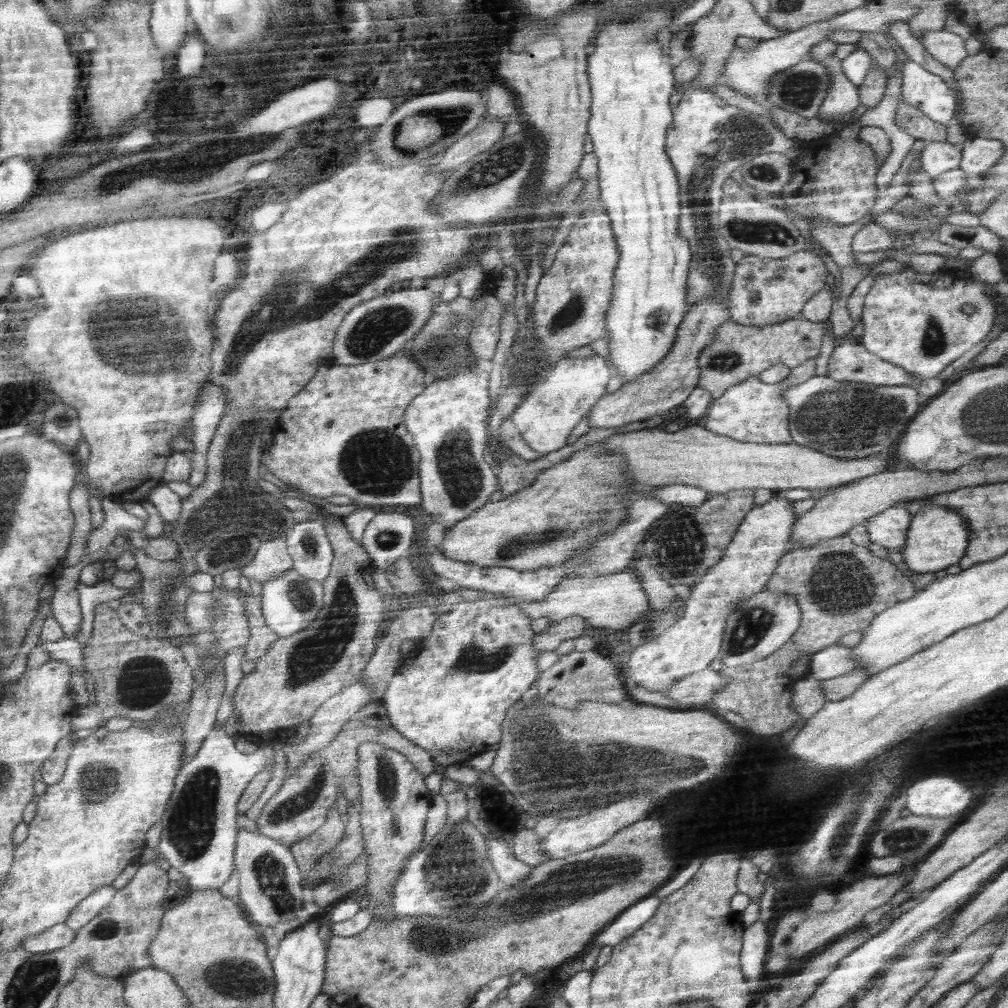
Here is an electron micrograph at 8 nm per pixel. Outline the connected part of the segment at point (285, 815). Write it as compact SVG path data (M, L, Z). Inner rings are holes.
M382 700L374 701L355 712L350 722L343 727L336 738L332 739L332 742L328 743L328 746L312 752L307 756L306 764L295 768L295 774L286 778L284 788L280 787L280 796L276 796L276 800L268 800L268 808L263 808L262 814L255 821L258 826L256 832L280 841L280 844L290 846L292 842L298 842L300 838L310 836L326 822L328 810L336 806L338 796L344 796L349 803L352 800L359 800L362 795L362 785L359 783L358 744L367 743L370 740L380 742L402 753L424 776L432 774L435 770L431 753L394 727L387 716Z

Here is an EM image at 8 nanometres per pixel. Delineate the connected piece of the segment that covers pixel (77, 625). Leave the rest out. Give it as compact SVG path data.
M100 548L96 552L88 553L81 557L81 561L70 568L61 571L56 580L57 591L52 600L52 610L55 618L61 623L66 632L66 637L74 637L84 626L84 612L80 606L80 592L78 592L78 583L82 570L89 563L103 561L106 548Z

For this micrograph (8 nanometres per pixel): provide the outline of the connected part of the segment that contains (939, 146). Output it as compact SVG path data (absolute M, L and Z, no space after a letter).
M927 142L919 158L921 167L932 178L942 175L948 170L955 170L961 164L961 146L953 146L948 142Z

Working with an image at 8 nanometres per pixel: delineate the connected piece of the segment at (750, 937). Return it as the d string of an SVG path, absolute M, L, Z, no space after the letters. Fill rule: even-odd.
M759 918L758 921L746 926L743 942L743 972L752 982L752 987L759 987L764 978L764 964L768 957L770 937L766 931L766 924Z

